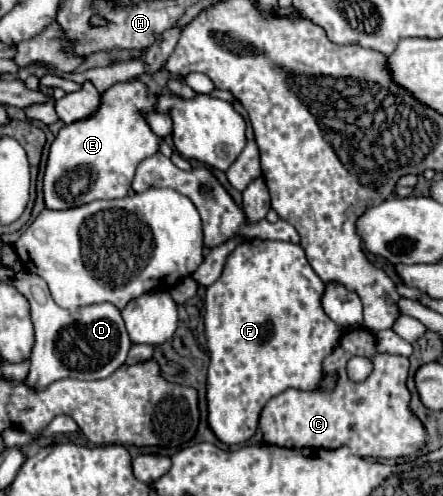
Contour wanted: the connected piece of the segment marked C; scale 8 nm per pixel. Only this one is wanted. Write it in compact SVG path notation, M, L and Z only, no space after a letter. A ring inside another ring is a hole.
M345 329L341 335L339 345L333 349L329 357L323 361L325 373L335 371L339 375L339 383L331 393L303 393L295 389L287 389L279 393L277 397L269 399L269 403L263 407L259 417L259 429L263 431L265 443L279 445L279 447L325 447L325 449L337 449L341 445L347 445L355 455L359 457L383 457L383 459L397 459L405 455L417 453L425 445L425 427L419 421L419 417L409 409L411 393L407 389L407 377L409 377L409 359L389 353L377 351L377 337L365 329ZM351 357L369 357L373 361L373 371L365 381L351 381L347 377L347 361Z

